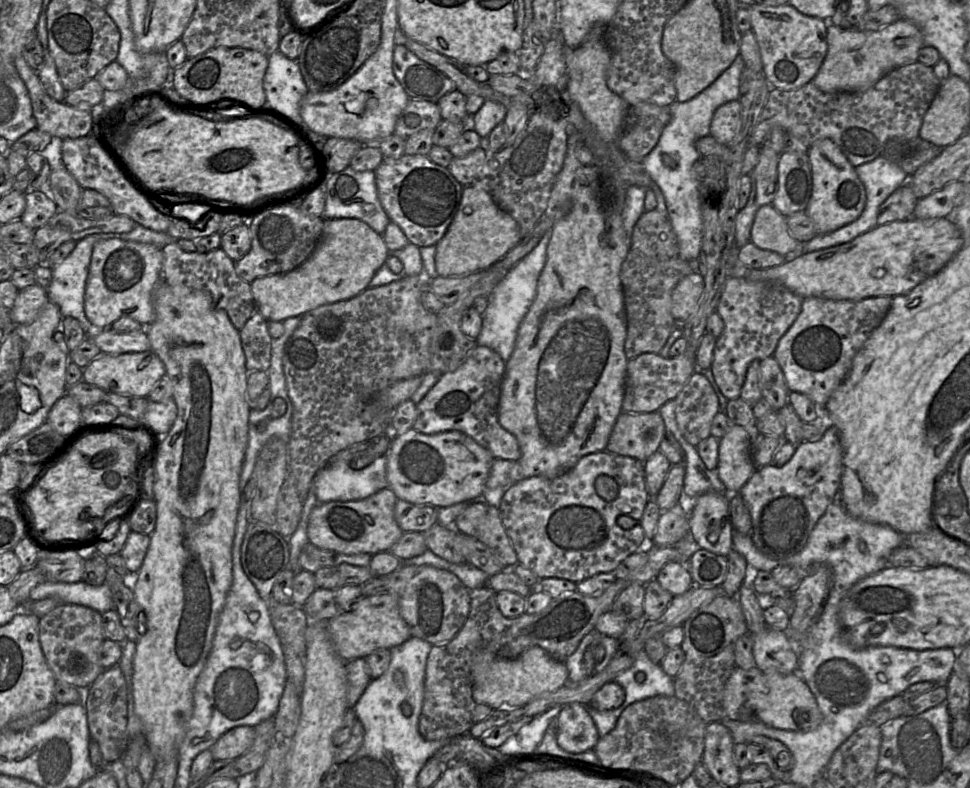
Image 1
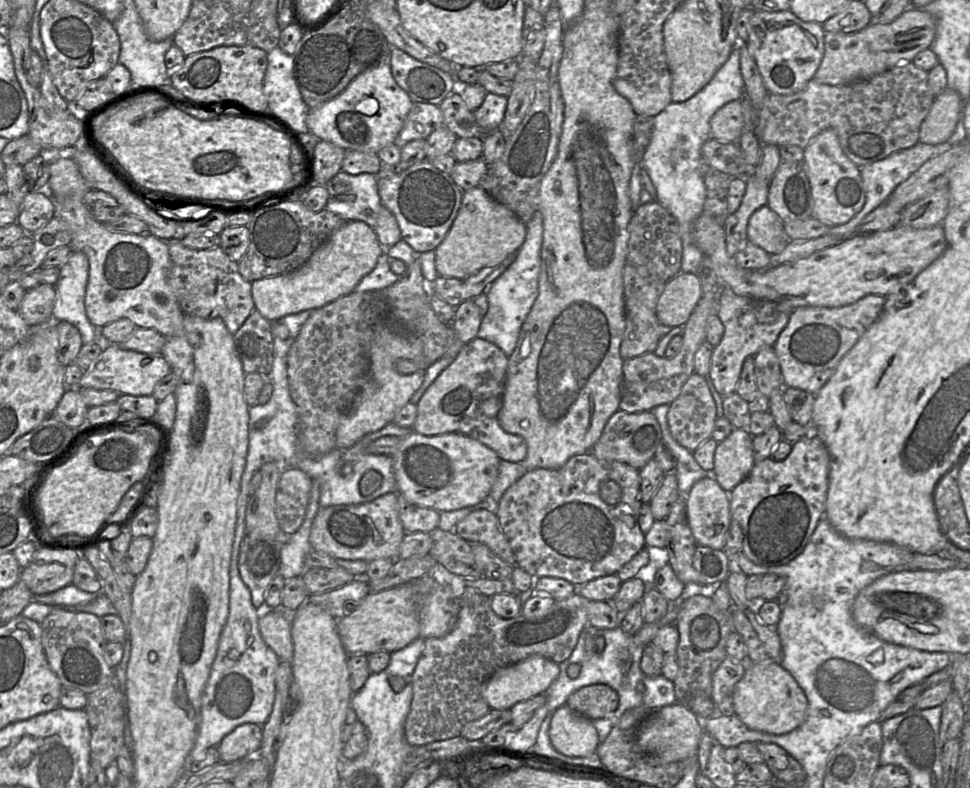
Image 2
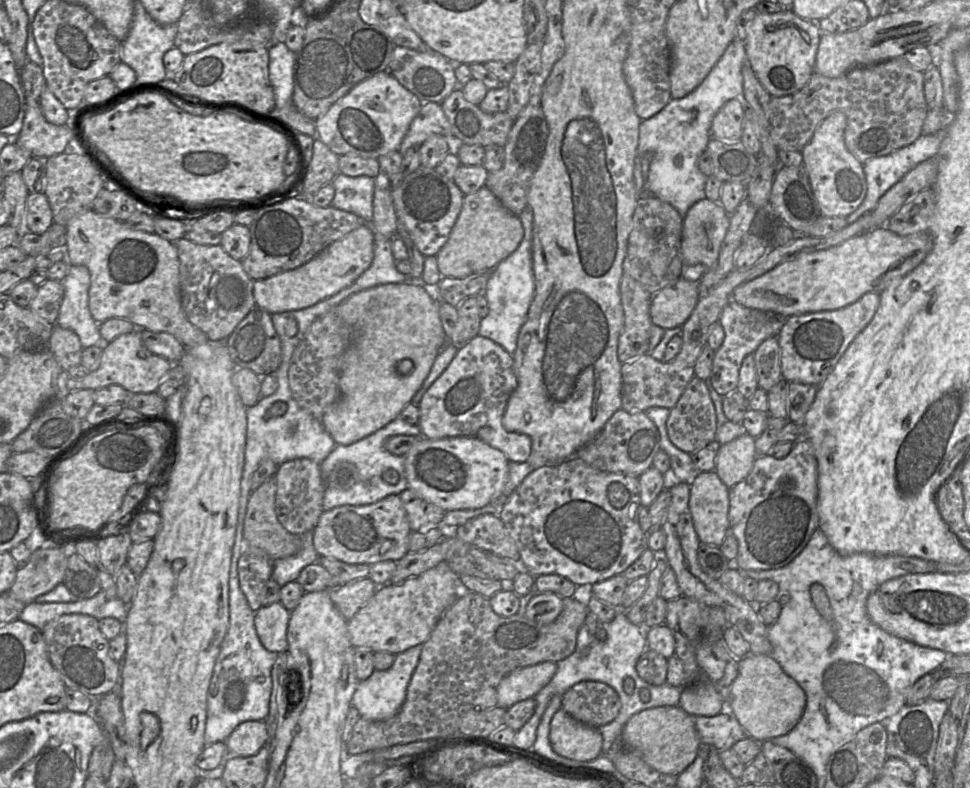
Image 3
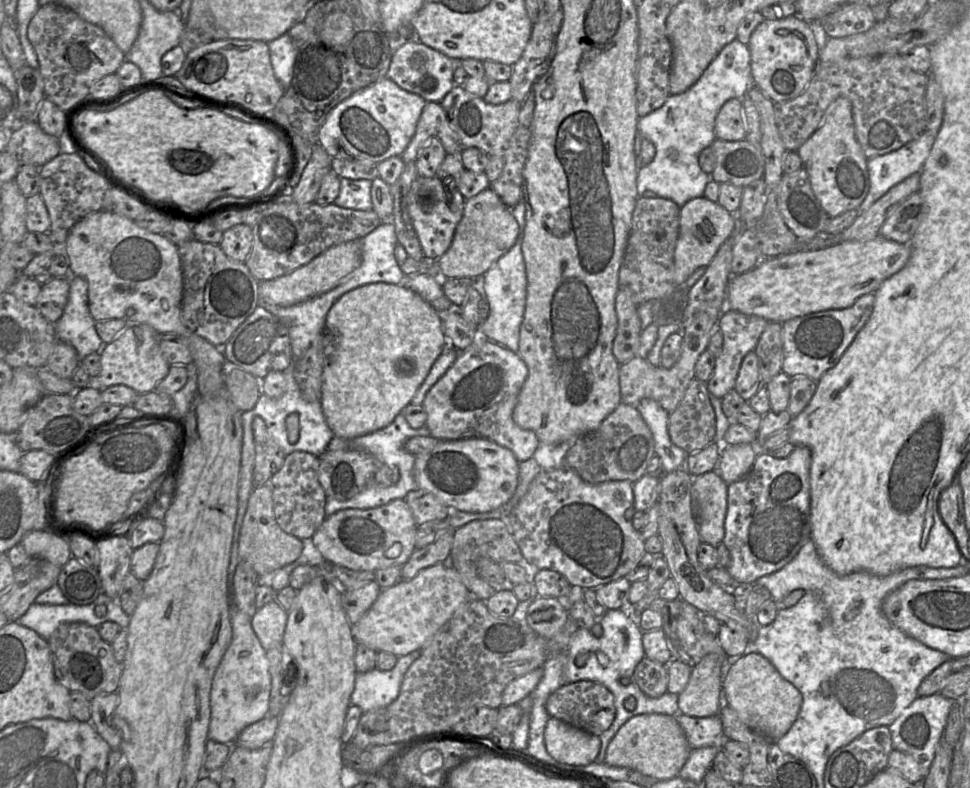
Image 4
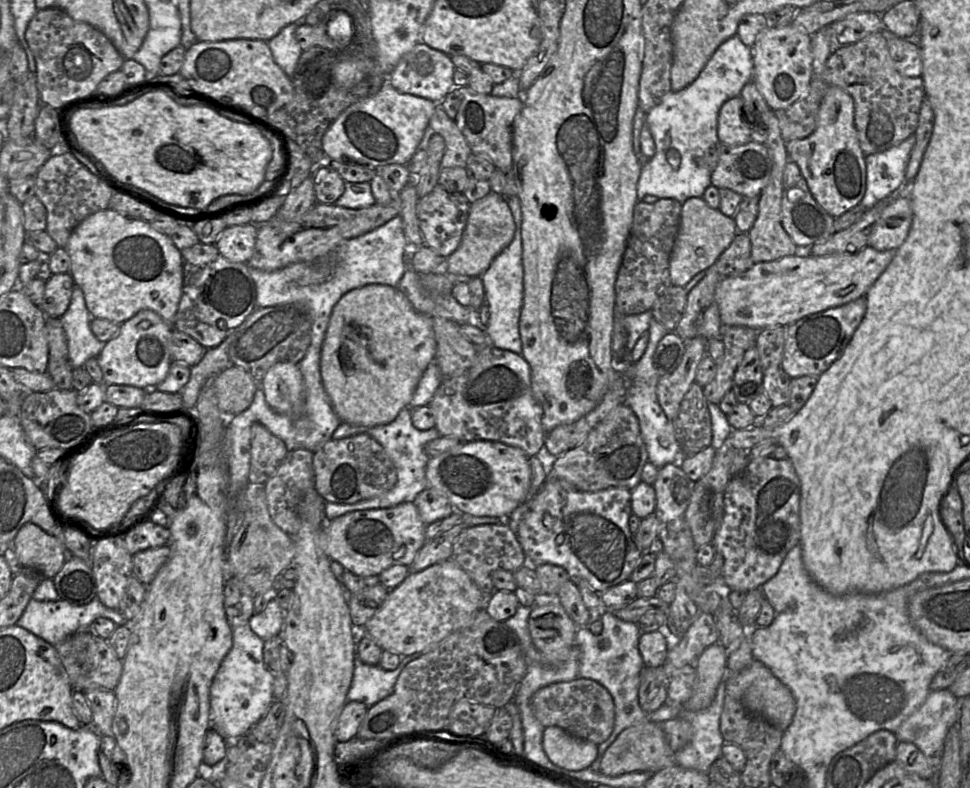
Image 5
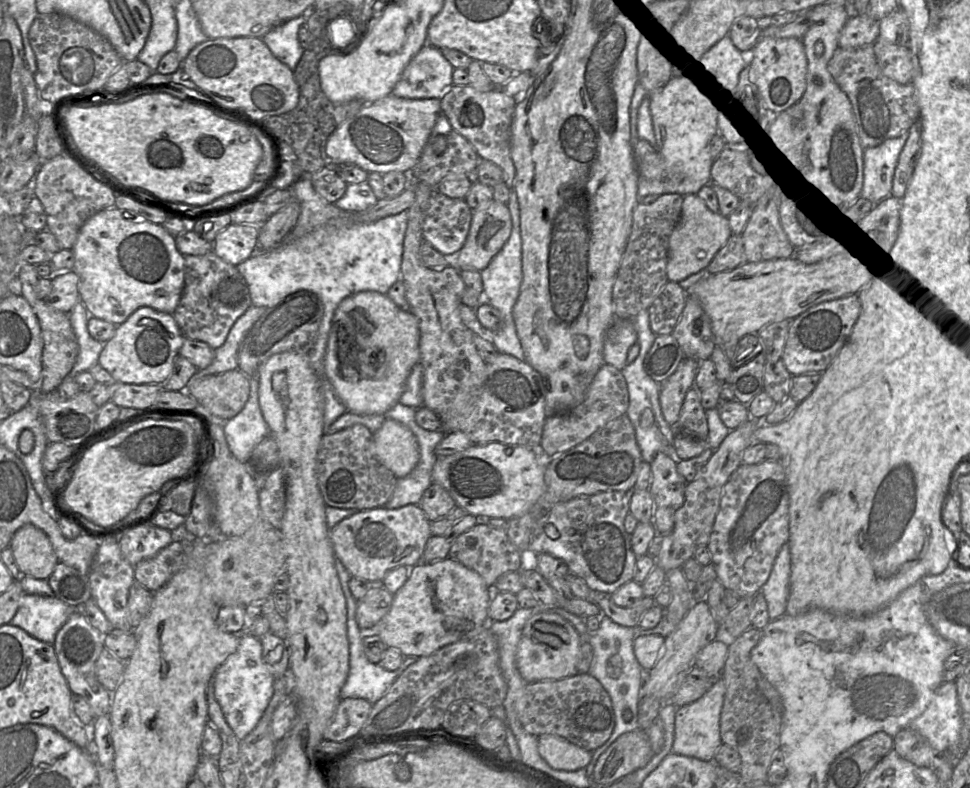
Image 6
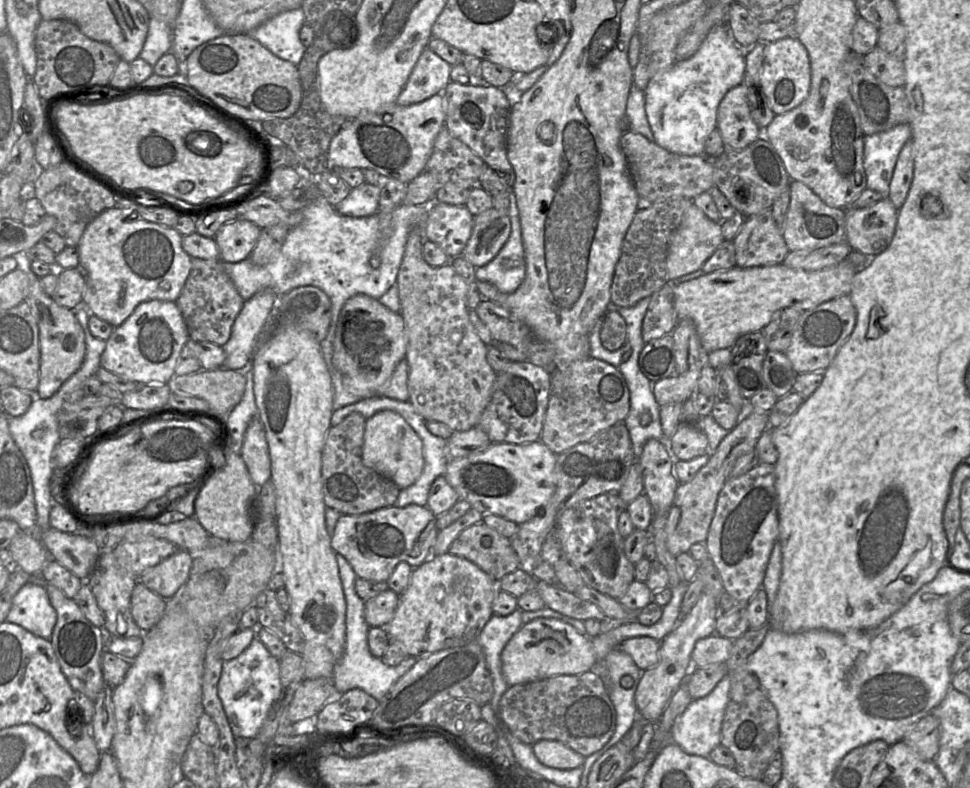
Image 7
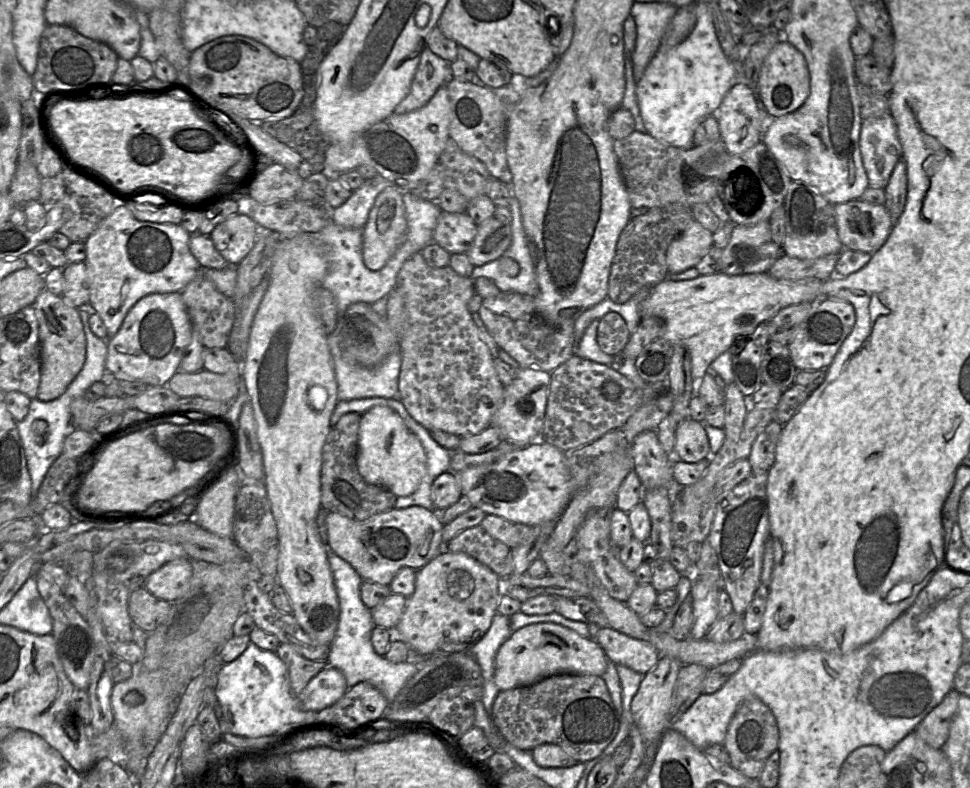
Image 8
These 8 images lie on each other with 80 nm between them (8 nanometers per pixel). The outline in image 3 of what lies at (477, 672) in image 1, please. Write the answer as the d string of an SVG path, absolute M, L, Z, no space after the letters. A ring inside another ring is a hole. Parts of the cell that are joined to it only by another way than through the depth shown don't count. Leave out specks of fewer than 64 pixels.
M542 662L518 668L506 675L497 687L498 704L495 707L509 709L517 702L534 698L554 677L557 664Z

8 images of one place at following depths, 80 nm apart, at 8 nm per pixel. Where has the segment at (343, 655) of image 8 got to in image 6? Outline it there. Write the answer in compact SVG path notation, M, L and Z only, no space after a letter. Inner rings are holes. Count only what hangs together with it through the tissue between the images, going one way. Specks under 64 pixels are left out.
M337 558L335 560L335 567L336 567L338 578L346 599L347 636L349 641L349 673L344 685L340 690L340 697L341 699L363 698L368 702L370 702L371 704L375 704L378 700L380 700L384 696L386 691L390 688L393 682L400 676L400 674L408 666L416 662L419 659L419 657L418 656L404 657L404 660L401 663L400 667L394 671L386 670L379 664L372 663L367 659L363 651L363 643L362 643L364 631L360 629L360 627L358 626L356 617L355 617L358 600L353 597L349 588L349 581L352 576L344 567L342 562Z

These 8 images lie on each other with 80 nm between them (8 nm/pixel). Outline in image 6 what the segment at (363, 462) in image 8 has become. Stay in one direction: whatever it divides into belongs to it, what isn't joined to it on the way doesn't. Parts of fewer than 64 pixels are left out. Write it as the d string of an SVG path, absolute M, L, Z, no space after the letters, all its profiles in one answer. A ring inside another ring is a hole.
M386 419L373 433L376 455L397 478L408 475L417 465L420 449L416 436L404 424Z

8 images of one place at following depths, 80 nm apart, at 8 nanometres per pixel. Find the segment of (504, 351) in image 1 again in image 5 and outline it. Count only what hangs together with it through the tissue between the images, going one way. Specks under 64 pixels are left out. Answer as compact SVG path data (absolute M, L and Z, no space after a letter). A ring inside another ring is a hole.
M517 195L508 197L507 203L516 226L514 237L480 277L484 286L485 302L489 305L490 310L490 319L486 325L486 335L490 344L520 355L522 354L522 342L519 333L519 318L523 303L522 213Z

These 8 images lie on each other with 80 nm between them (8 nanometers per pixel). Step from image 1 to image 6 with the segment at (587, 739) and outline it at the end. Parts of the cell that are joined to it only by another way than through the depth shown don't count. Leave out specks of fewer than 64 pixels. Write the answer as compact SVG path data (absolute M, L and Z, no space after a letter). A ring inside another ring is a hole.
M553 734L538 737L541 757L556 770L576 771L591 761L592 752Z

